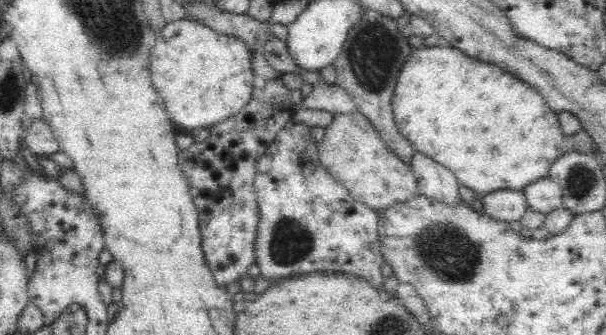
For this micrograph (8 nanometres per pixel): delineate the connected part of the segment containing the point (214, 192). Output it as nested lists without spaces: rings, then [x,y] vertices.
[[[282,76],[267,80],[263,88],[254,88],[253,96],[238,114],[223,120],[210,128],[211,134],[202,142],[196,142],[189,148],[178,150],[178,163],[190,187],[192,200],[199,213],[201,248],[210,271],[217,284],[224,288],[231,282],[247,276],[247,268],[256,264],[255,239],[259,222],[259,207],[254,190],[257,158],[267,154],[269,144],[290,122],[295,114],[290,90],[282,82]]]

